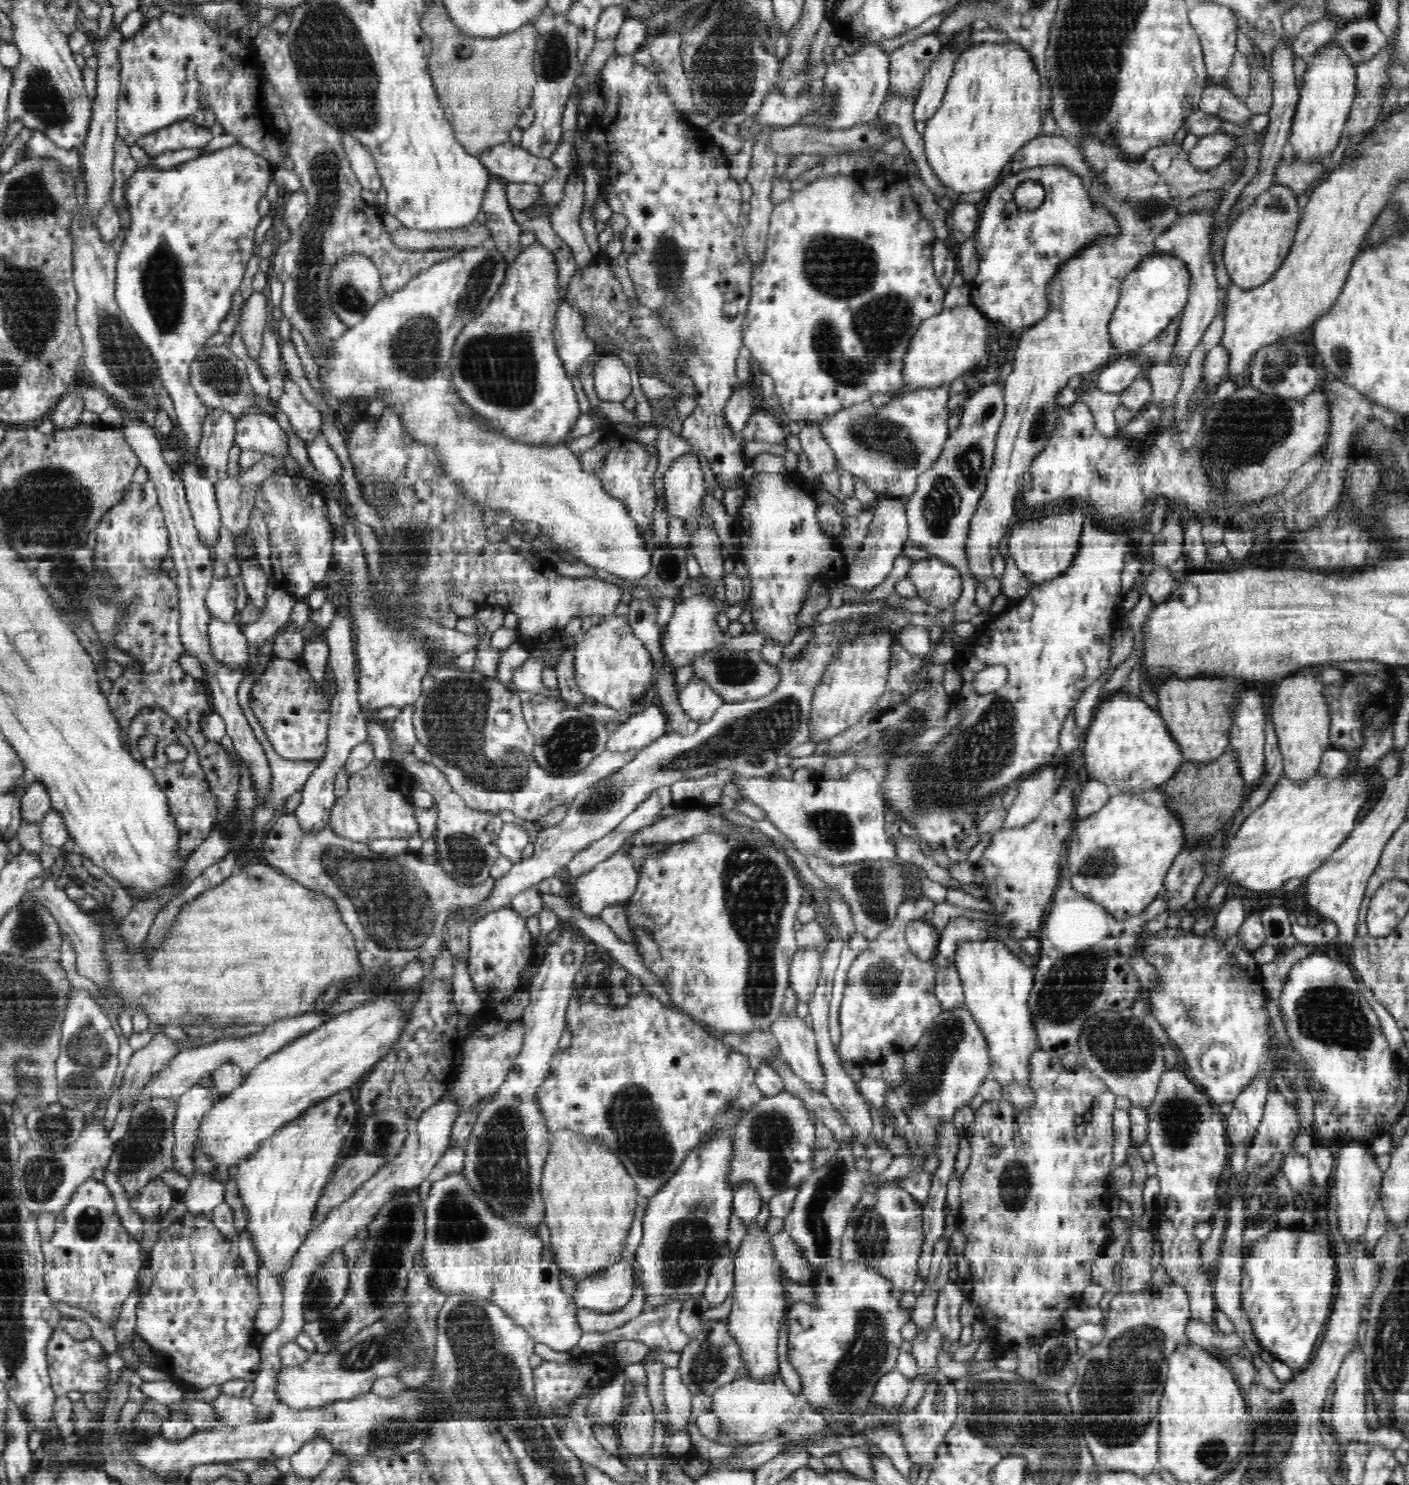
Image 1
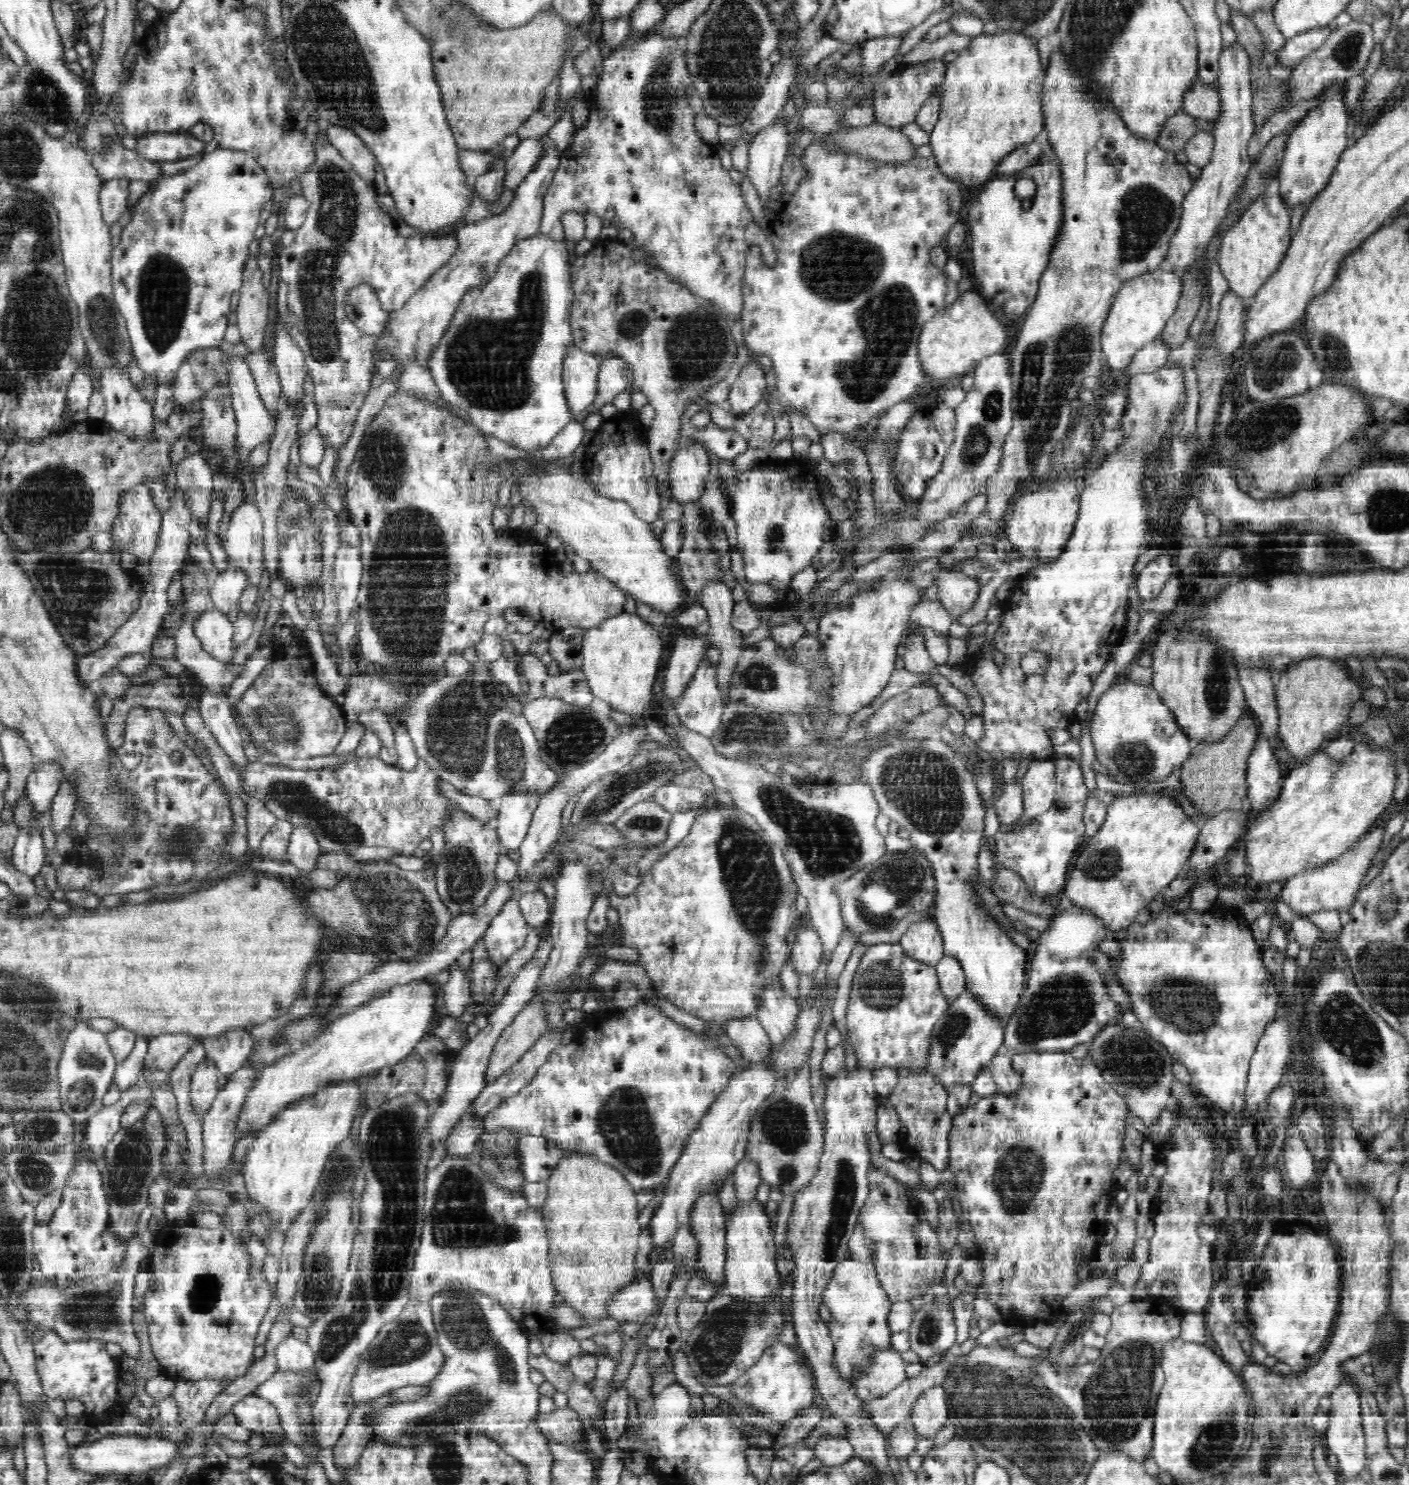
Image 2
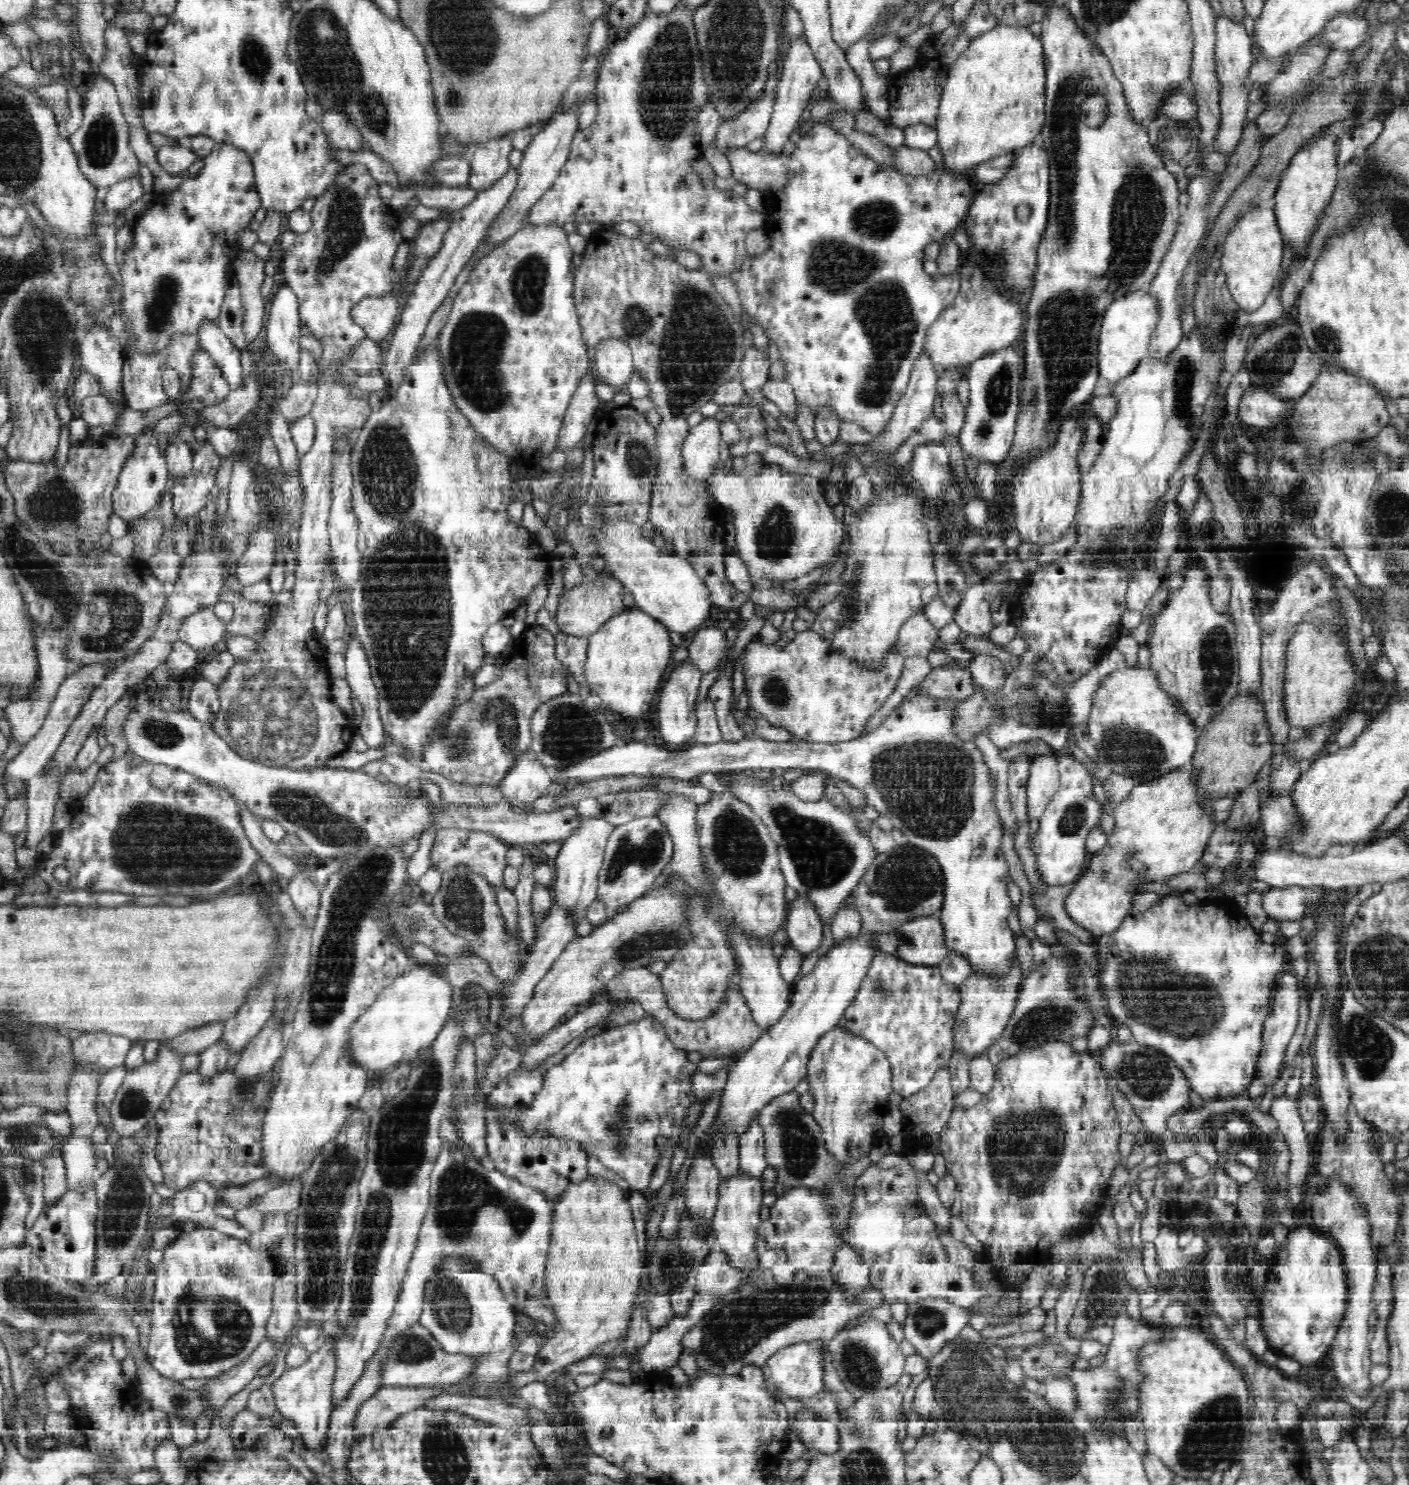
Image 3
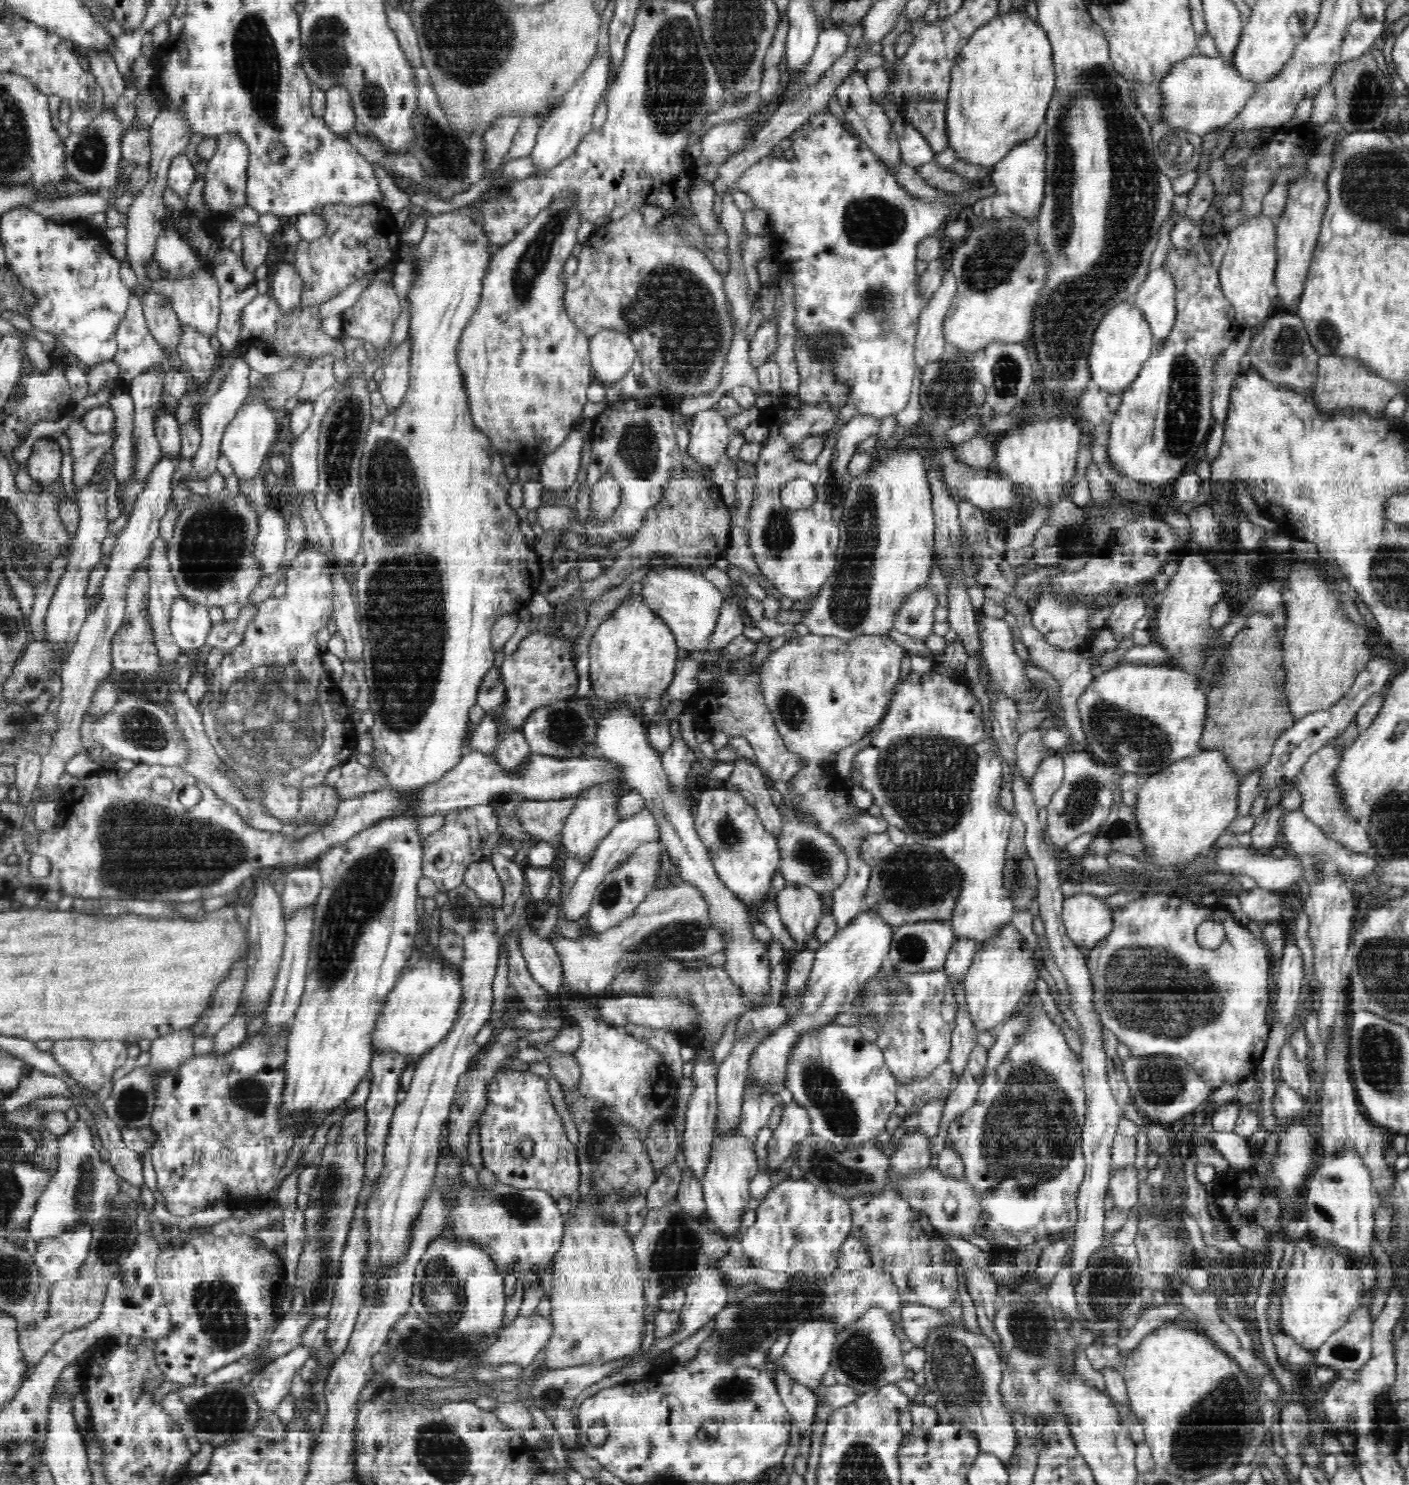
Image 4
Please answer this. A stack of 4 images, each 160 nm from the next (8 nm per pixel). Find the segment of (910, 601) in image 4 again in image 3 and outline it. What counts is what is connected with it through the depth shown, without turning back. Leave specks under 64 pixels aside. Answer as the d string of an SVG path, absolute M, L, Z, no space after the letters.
M924 608L905 621L898 635L896 649L904 657L927 657L939 638L938 629L924 616Z

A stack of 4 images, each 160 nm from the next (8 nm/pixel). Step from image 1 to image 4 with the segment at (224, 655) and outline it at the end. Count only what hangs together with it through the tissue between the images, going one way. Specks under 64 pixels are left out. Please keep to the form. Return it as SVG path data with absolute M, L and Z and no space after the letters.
M176 595L170 605L170 616L170 632L182 653L205 650L205 640L213 625L208 607L192 604L182 595Z

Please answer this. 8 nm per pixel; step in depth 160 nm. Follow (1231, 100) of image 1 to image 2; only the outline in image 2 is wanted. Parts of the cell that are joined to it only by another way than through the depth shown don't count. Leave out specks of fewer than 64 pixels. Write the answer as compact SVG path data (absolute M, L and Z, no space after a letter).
M1200 81L1194 82L1182 101L1182 112L1207 121L1214 121L1221 109L1216 84L1209 86L1209 84L1201 84Z

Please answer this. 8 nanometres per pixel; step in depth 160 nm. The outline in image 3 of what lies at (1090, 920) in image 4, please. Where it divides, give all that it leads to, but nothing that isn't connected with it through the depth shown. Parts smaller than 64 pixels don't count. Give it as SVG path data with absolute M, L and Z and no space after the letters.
M1174 769L1164 777L1137 784L1123 802L1115 804L1116 814L1113 816L1116 816L1116 828L1110 840L1107 840L1108 846L1098 850L1100 854L1092 858L1088 870L1075 881L1072 892L1066 897L1065 908L1068 916L1088 929L1095 938L1113 933L1124 918L1130 916L1138 884L1164 882L1181 872L1193 871L1217 827L1212 819L1213 812L1202 808L1201 797L1202 800L1207 799L1195 788L1191 773L1182 769Z

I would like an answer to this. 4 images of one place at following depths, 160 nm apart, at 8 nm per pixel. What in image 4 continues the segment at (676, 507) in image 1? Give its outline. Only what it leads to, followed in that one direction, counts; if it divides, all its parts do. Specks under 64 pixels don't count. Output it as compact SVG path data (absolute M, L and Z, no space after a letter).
M711 408L698 411L691 421L687 452L696 462L712 468L725 457L730 440L726 417Z

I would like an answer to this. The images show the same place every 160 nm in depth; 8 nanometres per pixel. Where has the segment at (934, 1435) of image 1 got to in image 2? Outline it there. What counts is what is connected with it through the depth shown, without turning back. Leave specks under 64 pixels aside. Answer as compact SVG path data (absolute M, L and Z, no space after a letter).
M940 1385L925 1390L914 1403L910 1417L919 1439L934 1438L951 1419L945 1392Z

